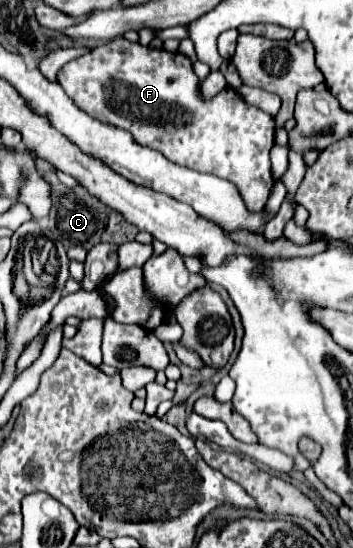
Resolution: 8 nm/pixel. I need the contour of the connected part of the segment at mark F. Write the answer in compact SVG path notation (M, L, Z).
M113 38L93 48L89 54L67 62L57 72L57 82L71 98L75 98L75 104L79 104L81 110L87 110L87 114L99 118L101 122L109 122L129 130L137 144L161 152L167 160L179 166L197 172L207 172L233 182L247 210L261 212L263 206L267 204L275 184L269 162L269 150L273 146L273 134L275 134L273 116L265 114L255 106L245 104L237 96L237 92L229 86L213 100L205 102L197 88L197 76L193 72L193 66L191 62L187 62L187 58L183 58L183 54L179 52L171 54L165 50L141 46L139 42L129 42L125 38Z

